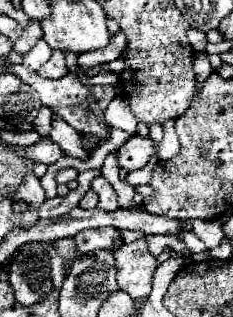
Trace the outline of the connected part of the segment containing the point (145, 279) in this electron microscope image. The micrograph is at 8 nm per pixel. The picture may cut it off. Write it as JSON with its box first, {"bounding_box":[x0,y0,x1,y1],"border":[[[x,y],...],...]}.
{"bounding_box":[114,238,158,300],"border":[[[140,238],[132,244],[120,246],[118,250],[114,250],[114,260],[118,286],[134,300],[146,298],[152,286],[152,272],[158,266],[156,258],[148,250],[148,242]]]}

